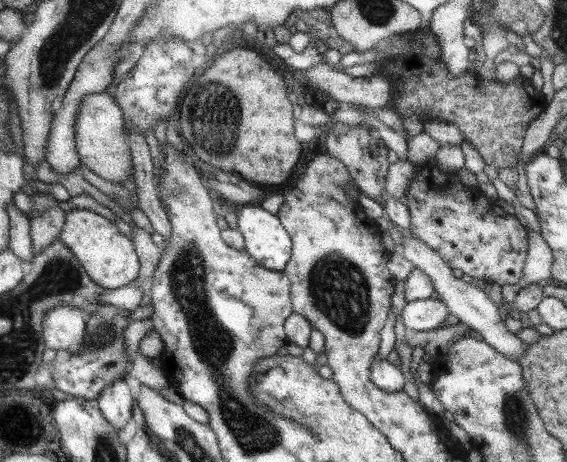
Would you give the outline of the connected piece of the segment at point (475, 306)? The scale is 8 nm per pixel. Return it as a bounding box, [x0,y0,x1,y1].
[399,235,527,360]

